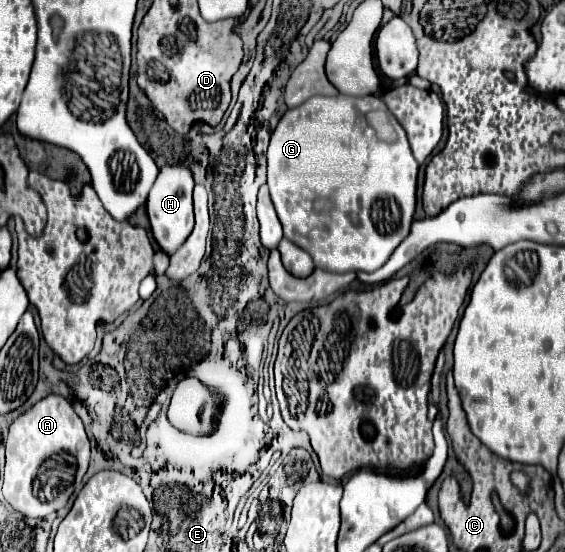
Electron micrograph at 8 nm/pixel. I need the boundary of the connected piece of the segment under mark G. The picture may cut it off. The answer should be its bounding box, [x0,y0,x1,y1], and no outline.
[267,94,419,272]

